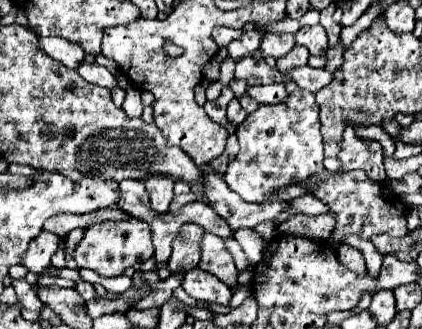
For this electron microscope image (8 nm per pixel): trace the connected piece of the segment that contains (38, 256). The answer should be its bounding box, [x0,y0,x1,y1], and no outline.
[22,231,60,273]

